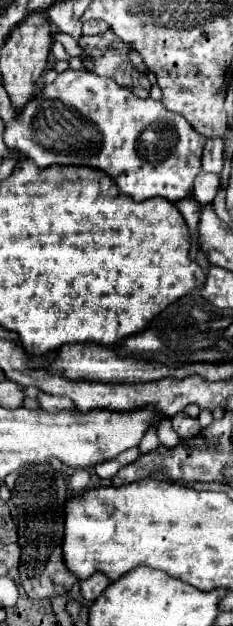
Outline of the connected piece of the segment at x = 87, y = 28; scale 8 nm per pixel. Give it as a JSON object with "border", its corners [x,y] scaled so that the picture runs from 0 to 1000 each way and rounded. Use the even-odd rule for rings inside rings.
{"border":[[[395,32],[361,37],[352,46],[356,56],[416,56],[472,46],[472,42],[446,34]]]}

